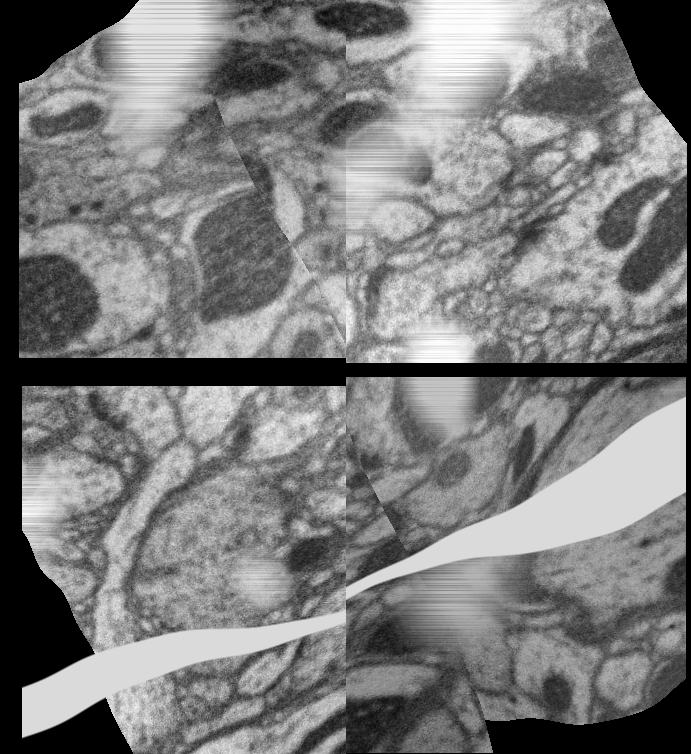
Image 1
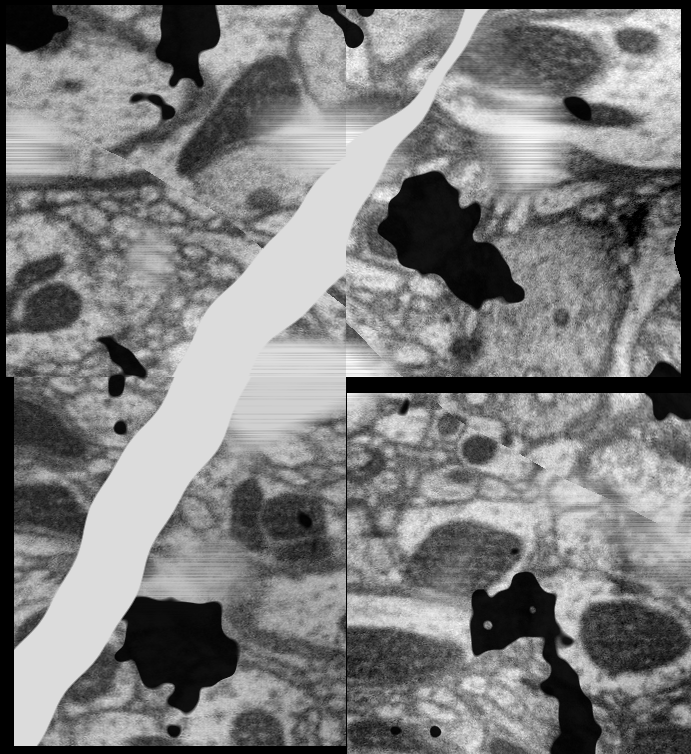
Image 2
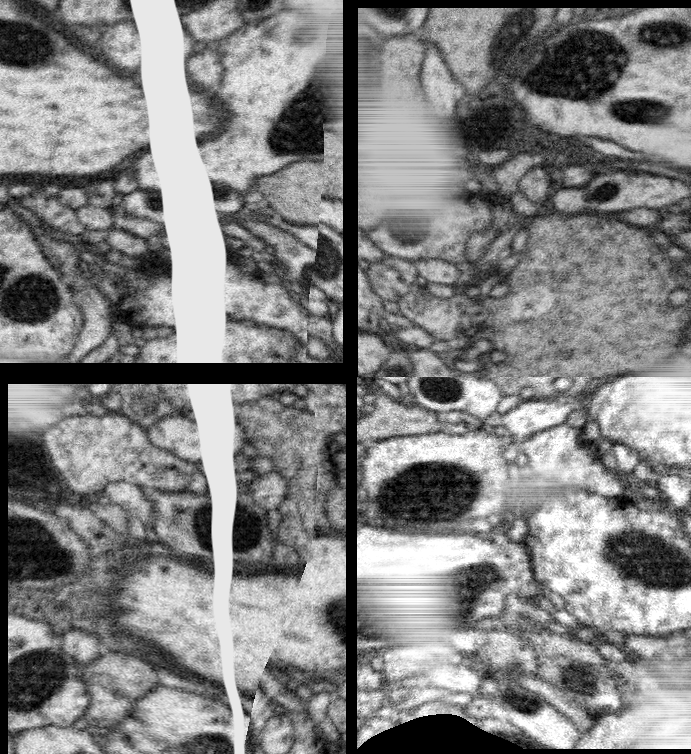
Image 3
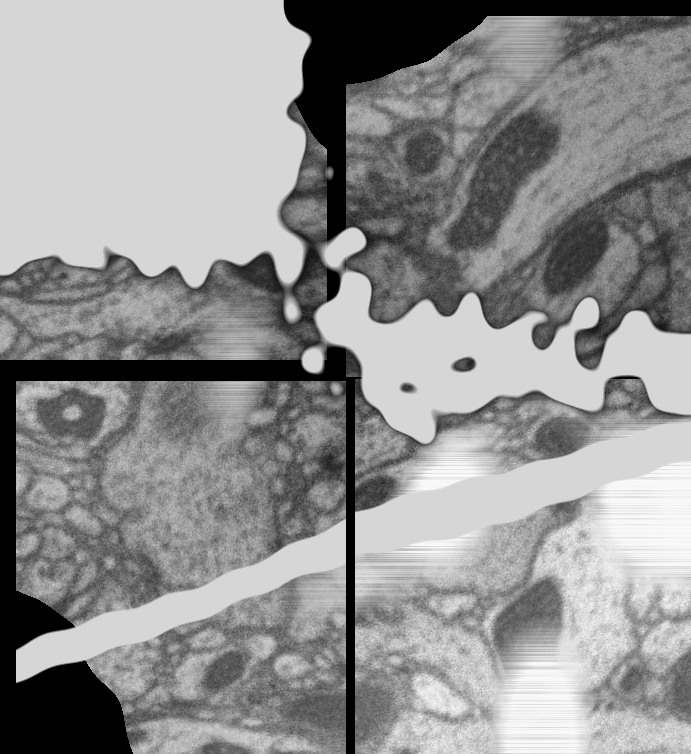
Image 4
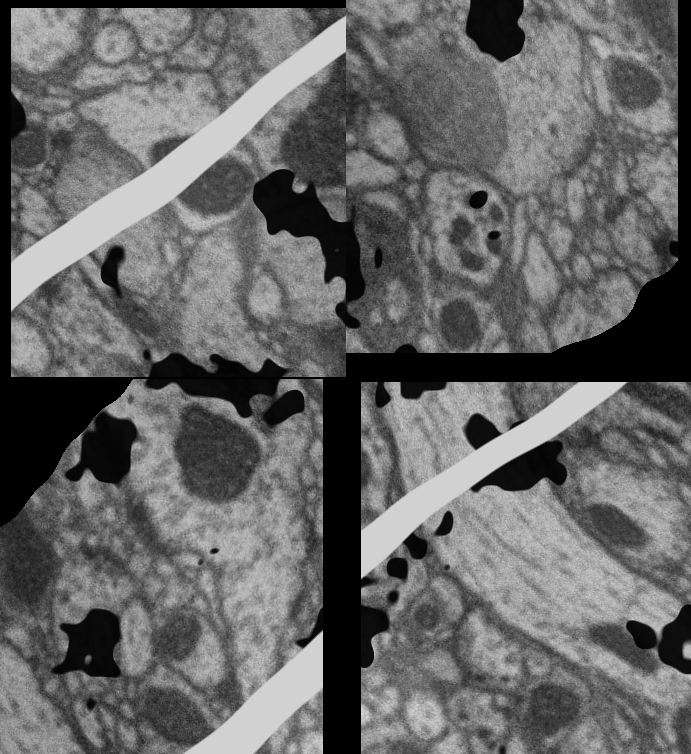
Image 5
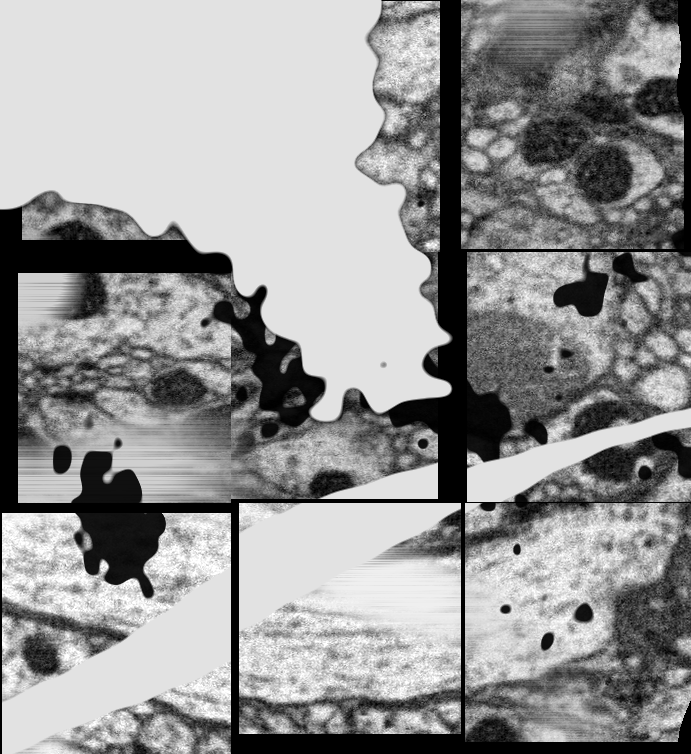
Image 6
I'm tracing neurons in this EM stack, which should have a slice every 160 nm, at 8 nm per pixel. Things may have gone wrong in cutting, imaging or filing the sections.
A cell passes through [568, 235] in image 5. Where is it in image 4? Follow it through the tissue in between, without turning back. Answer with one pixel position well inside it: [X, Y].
[48, 492]

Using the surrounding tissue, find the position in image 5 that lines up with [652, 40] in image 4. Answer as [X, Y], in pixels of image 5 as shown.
[414, 450]

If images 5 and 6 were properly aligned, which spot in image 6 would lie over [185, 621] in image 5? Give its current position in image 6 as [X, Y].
[171, 376]

